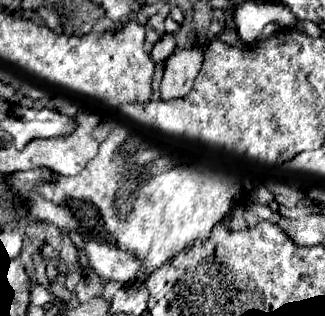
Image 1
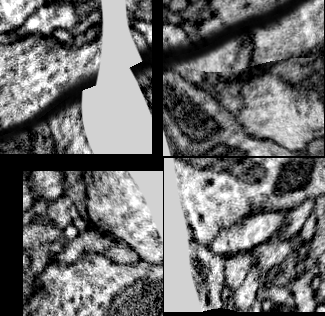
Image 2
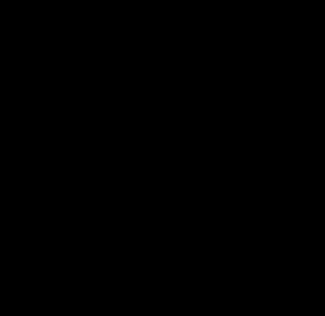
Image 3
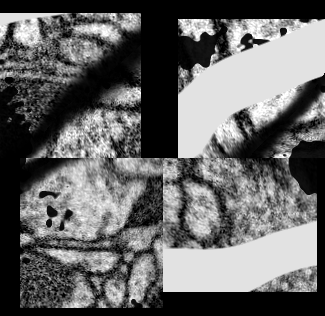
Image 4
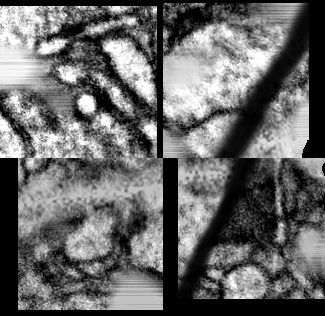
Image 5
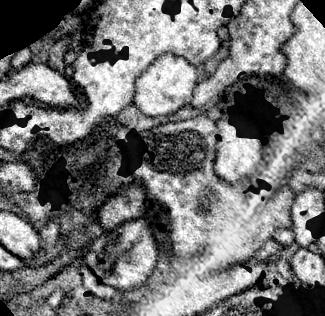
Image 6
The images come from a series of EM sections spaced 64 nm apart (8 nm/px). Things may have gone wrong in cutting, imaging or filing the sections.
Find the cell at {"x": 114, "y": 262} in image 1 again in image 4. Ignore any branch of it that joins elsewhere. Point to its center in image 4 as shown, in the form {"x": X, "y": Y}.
{"x": 101, "y": 262}

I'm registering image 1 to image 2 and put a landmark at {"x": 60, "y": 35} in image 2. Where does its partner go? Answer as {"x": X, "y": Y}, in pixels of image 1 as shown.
{"x": 263, "y": 33}

